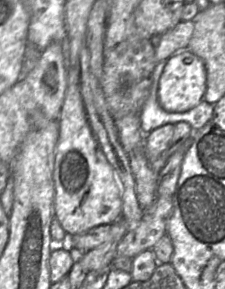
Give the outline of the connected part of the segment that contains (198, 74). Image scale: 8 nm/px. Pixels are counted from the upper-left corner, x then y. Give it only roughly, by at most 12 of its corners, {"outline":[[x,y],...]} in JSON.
{"outline":[[184,49],[166,60],[158,101],[183,113],[204,100],[204,62]]}

